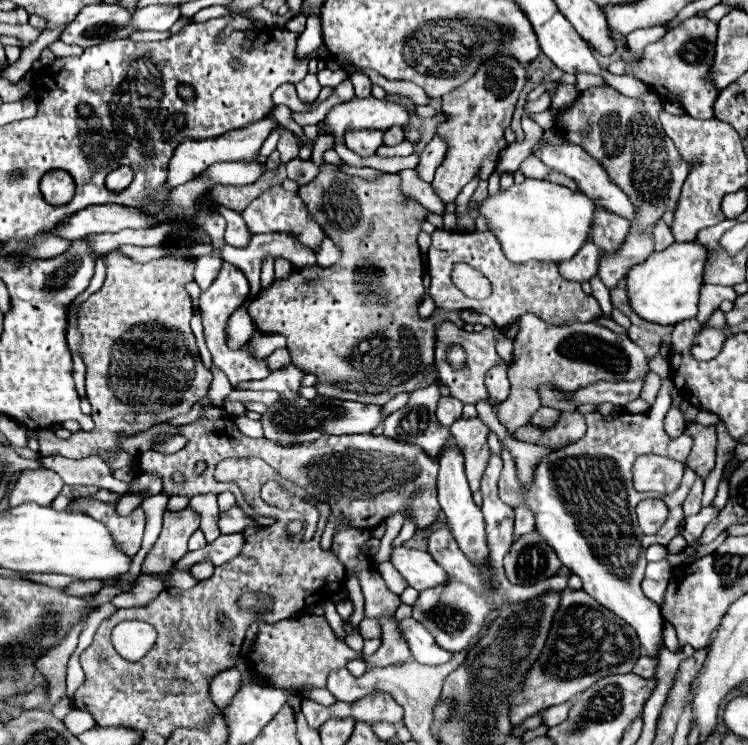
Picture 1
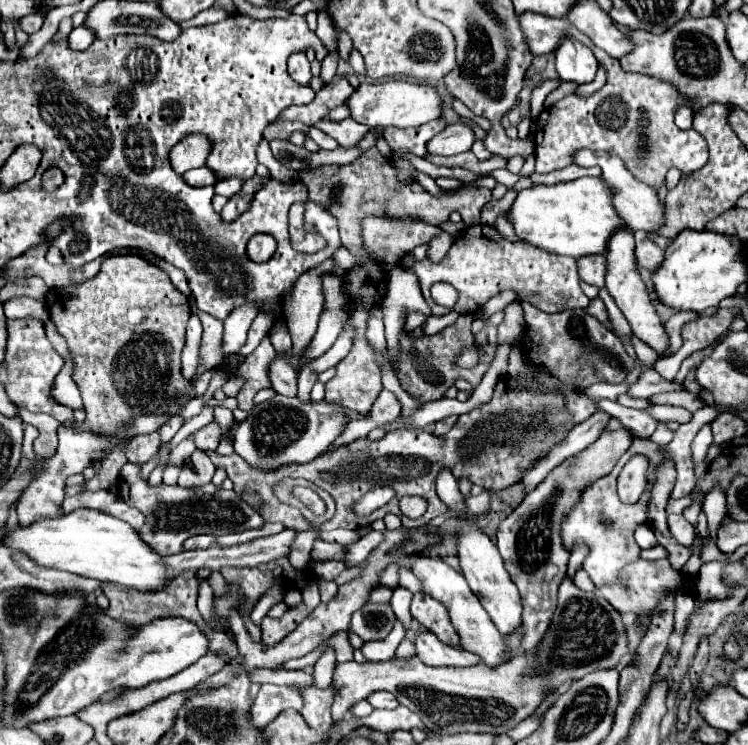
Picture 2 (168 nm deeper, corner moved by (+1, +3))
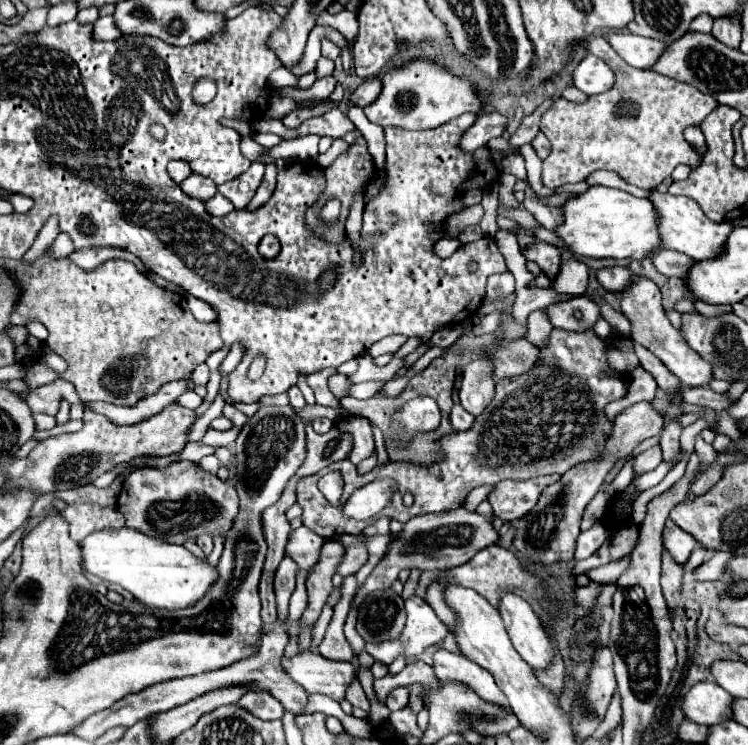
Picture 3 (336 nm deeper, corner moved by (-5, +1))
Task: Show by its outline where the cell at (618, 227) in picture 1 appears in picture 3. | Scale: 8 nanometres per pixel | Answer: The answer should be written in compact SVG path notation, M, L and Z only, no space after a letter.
M635 277L635 281L631 281L631 285L623 289L621 311L631 321L631 339L635 343L647 347L673 375L677 375L681 379L681 383L685 383L687 387L699 387L699 385L705 385L711 381L711 365L705 359L701 359L685 343L681 331L677 331L669 323L667 313L661 303L661 291L651 279Z

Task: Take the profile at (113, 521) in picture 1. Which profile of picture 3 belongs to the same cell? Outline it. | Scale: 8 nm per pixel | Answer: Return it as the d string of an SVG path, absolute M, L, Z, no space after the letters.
M97 503L67 505L61 515L69 521L71 539L77 543L95 529L125 525L125 517L117 507L97 507Z

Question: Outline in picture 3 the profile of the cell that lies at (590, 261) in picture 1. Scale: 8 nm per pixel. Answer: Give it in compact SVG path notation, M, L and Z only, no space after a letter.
M601 267L595 271L595 275L597 281L603 285L603 289L613 293L625 289L633 279L633 273L627 267Z

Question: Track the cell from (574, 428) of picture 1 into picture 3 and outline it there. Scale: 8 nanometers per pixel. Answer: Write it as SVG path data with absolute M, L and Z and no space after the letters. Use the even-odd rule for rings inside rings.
M553 329L551 339L549 339L549 347L541 349L539 355L539 363L535 365L535 369L531 369L529 373L517 375L517 377L507 377L503 381L497 383L495 387L495 397L491 399L489 407L485 407L485 411L481 415L475 417L475 423L471 429L467 431L453 431L451 435L445 435L445 439L441 439L441 461L431 463L431 465L419 465L419 463L409 463L409 461L387 461L379 467L375 467L371 473L367 473L365 477L357 475L357 467L353 463L349 463L349 459L333 463L331 467L319 471L317 475L309 475L305 479L301 479L301 483L297 485L297 503L303 507L303 525L309 527L313 533L317 533L319 537L331 539L331 537L339 537L345 533L353 533L359 535L363 531L363 527L367 527L369 523L363 521L353 521L353 519L345 519L339 507L333 507L317 489L317 481L319 477L323 477L325 473L339 469L343 473L345 479L345 489L343 489L343 497L341 501L347 501L349 495L367 485L369 481L375 481L379 477L393 477L397 479L399 491L393 497L393 501L379 513L385 517L395 517L401 523L407 523L411 517L415 515L423 515L423 513L437 513L437 511L453 511L457 507L463 505L467 493L479 485L495 485L501 479L529 479L529 477L539 477L539 475L551 475L551 473L565 473L569 467L573 467L575 463L581 461L589 461L595 459L601 453L601 447L607 439L607 435L611 433L613 423L605 417L605 405L621 399L627 393L627 379L617 375L615 371L611 371L611 367L607 365L607 357L605 357L605 343L603 339L599 339L593 331L585 331L585 333L569 333L569 331L561 331L561 329ZM411 493L415 497L415 503L411 507L403 505L403 495Z

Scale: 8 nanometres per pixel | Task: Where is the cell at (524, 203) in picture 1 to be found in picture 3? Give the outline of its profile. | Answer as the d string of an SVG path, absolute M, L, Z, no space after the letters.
M593 185L585 193L569 197L561 207L563 223L553 233L577 255L589 259L637 259L661 247L657 233L657 215L649 199L639 199L627 191Z

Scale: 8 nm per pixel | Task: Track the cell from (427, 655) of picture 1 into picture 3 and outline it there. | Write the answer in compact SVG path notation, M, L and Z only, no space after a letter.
M437 649L433 655L433 671L439 679L453 679L473 687L473 691L477 691L485 701L497 703L503 709L509 707L509 701L493 683L493 675L489 675L481 665L465 659L461 653Z

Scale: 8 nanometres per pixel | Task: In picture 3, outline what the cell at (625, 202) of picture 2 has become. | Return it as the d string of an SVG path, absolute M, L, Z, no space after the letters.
M651 191L649 193L649 201L653 203L657 217L659 217L659 235L661 235L661 245L665 249L675 249L681 251L689 257L693 257L695 261L699 259L711 259L713 255L719 255L727 235L731 233L731 223L713 223L709 221L701 207L697 203L693 203L693 199L689 197L677 197L671 193L659 193L659 191Z

